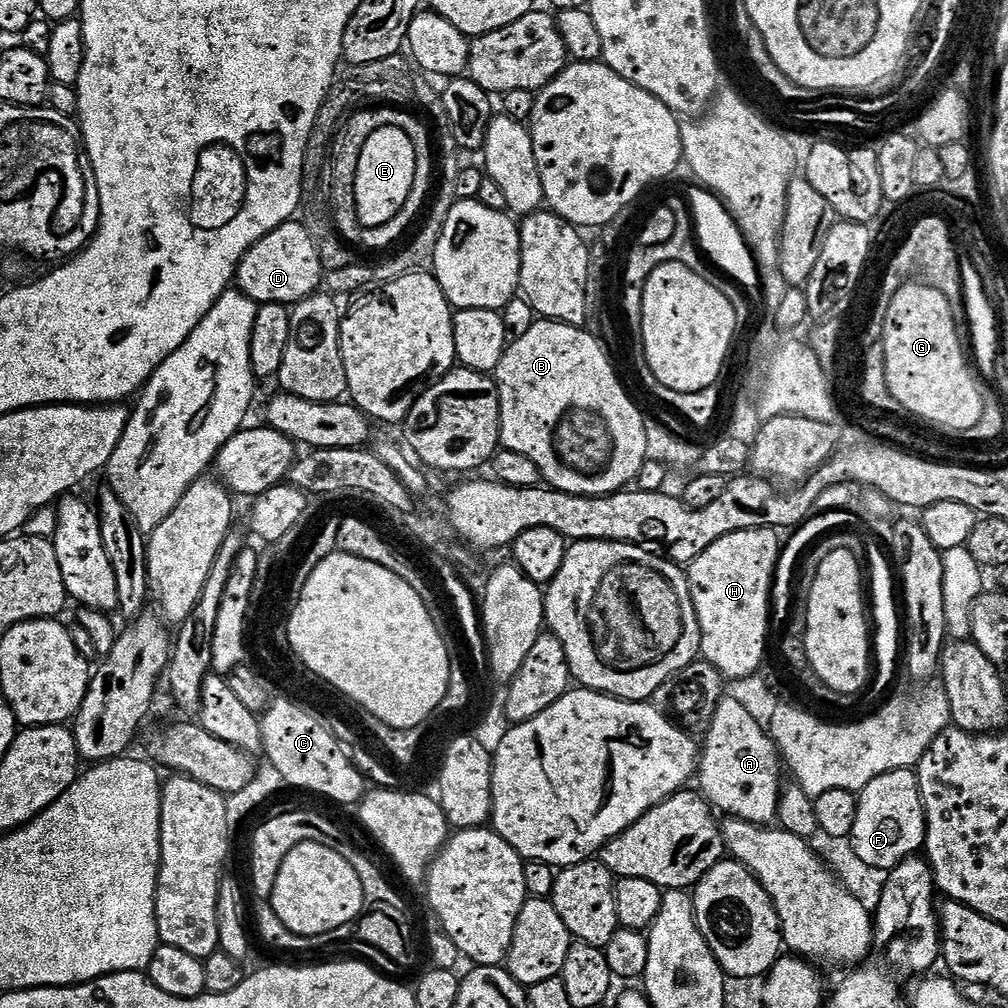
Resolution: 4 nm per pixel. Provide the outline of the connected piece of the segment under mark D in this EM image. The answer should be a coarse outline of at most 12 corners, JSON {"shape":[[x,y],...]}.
{"shape":[[305,225],[249,248],[235,283],[257,305],[295,306],[321,287]]}

